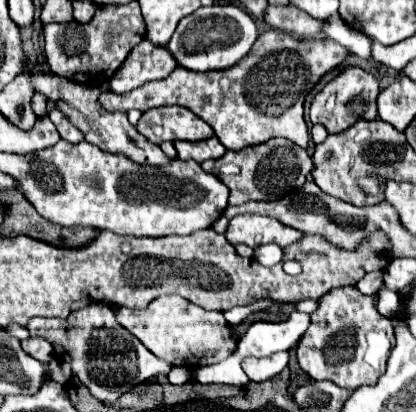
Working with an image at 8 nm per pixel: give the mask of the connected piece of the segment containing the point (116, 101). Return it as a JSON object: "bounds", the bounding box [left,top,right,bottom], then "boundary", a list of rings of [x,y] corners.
{"bounds":[98,30,352,150],"boundary":[[[268,30],[258,36],[252,52],[224,72],[206,72],[196,74],[186,68],[176,68],[168,78],[144,84],[130,94],[106,92],[98,96],[98,102],[108,112],[128,112],[132,108],[146,112],[158,106],[184,106],[208,122],[218,136],[218,140],[228,150],[242,150],[246,146],[262,144],[274,136],[286,138],[300,148],[306,148],[310,142],[308,128],[304,122],[302,102],[314,84],[330,70],[344,64],[352,52],[334,42],[332,38],[310,40],[306,38],[306,52],[302,42],[292,40],[290,34]]]}

